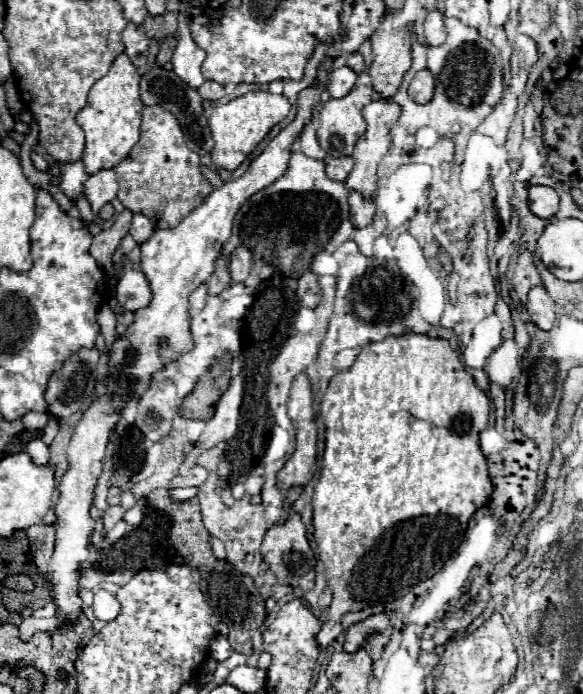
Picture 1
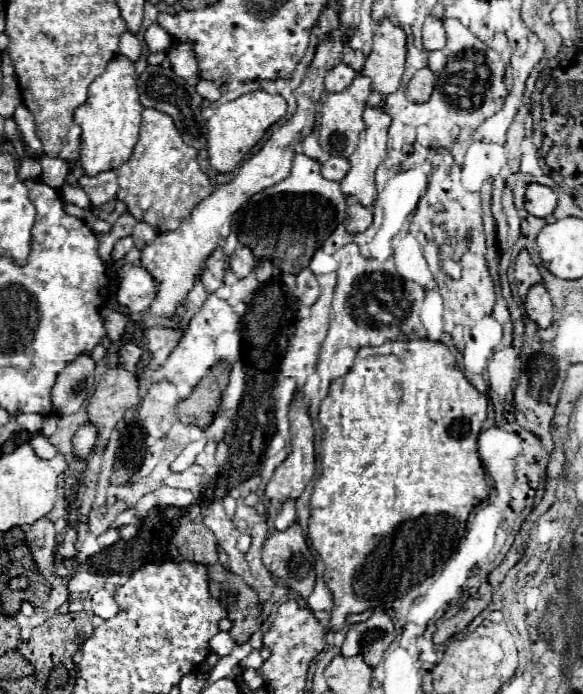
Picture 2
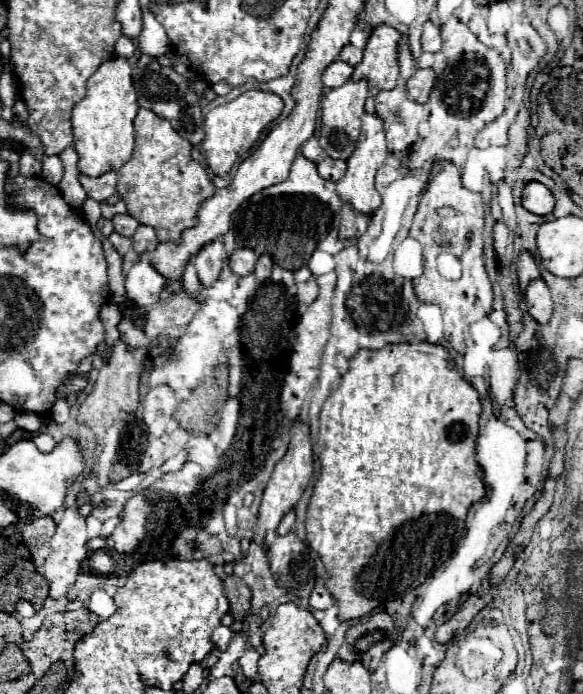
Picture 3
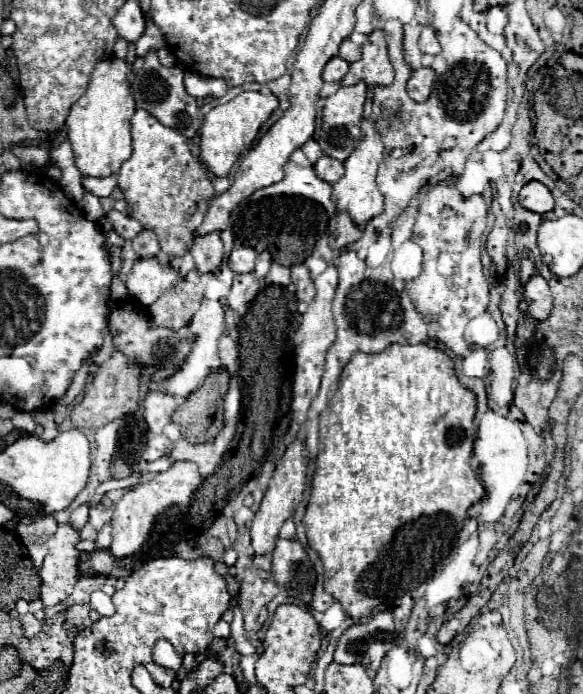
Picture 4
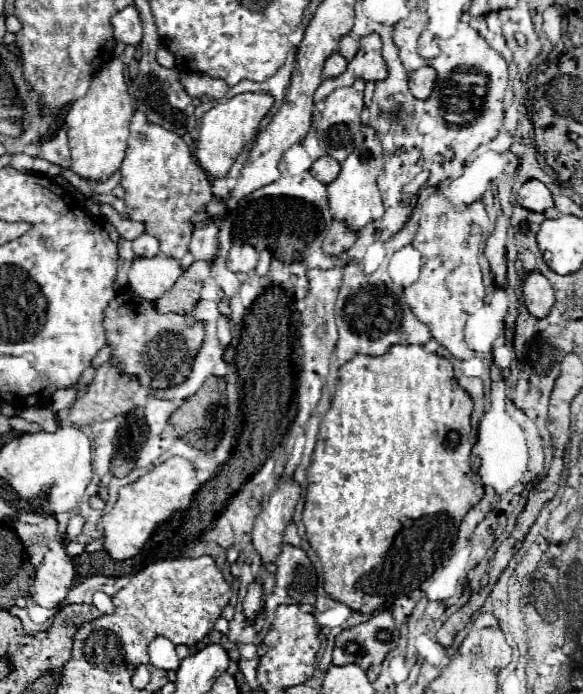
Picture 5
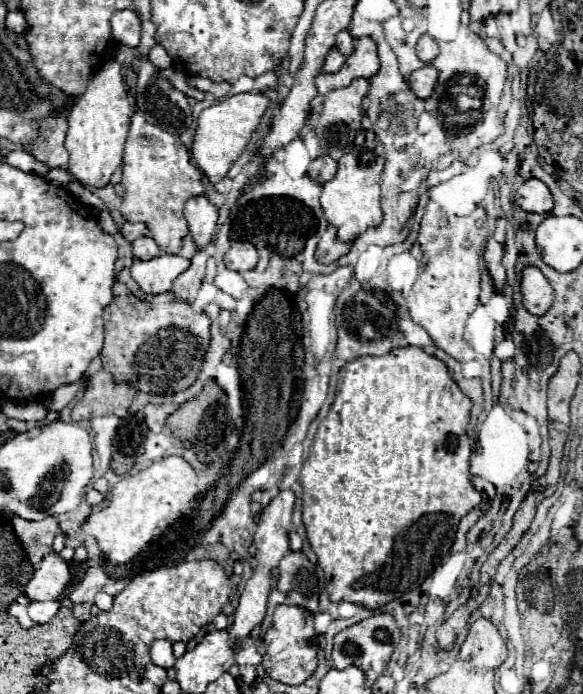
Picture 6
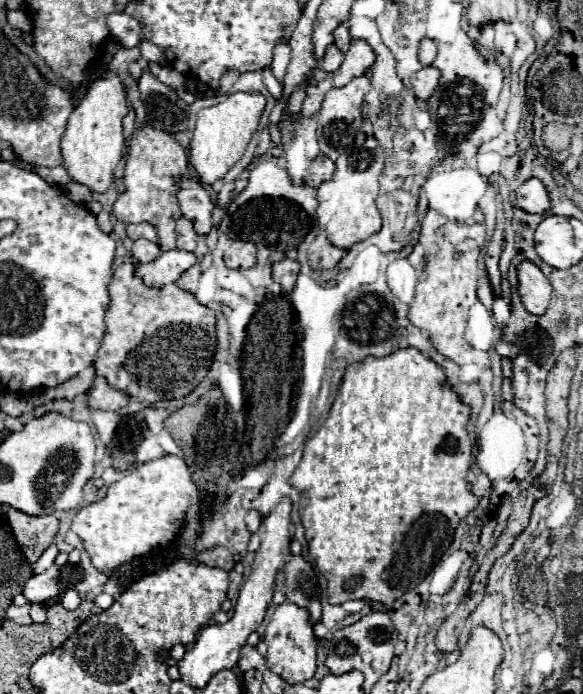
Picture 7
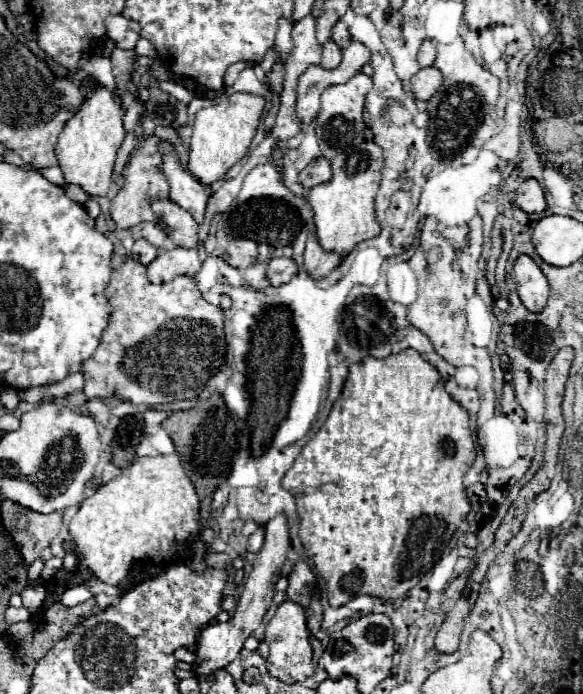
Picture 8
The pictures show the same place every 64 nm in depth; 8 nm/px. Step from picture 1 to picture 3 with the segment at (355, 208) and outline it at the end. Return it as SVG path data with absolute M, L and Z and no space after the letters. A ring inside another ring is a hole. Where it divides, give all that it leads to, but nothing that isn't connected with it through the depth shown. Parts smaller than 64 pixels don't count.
M344 204L342 210L340 210L340 232L338 232L338 238L340 240L352 240L352 238L360 238L364 232L366 232L366 226L368 226L368 220L370 216L364 216L364 214L354 214L354 210Z

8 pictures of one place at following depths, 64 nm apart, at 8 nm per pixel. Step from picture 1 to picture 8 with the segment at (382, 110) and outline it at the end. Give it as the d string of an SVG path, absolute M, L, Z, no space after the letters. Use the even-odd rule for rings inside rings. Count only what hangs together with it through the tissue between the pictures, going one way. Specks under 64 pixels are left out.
M362 142L354 150L354 154L348 156L348 160L336 162L336 158L332 158L330 164L332 178L310 188L306 200L314 212L316 236L320 246L326 252L336 252L338 256L346 258L356 244L380 234L380 224L374 214L374 198L380 184L382 150L374 142Z

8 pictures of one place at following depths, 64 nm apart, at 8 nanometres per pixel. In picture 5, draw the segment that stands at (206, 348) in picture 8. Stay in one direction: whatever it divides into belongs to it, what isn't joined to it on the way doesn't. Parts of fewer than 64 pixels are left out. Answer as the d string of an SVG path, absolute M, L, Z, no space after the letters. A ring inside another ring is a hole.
M130 286L120 288L116 298L104 310L104 330L106 330L108 346L112 348L112 360L118 364L120 372L136 376L144 388L154 388L154 390L156 388L164 390L164 388L184 382L188 378L194 358L204 342L204 324L202 322L194 322L190 318L190 314L176 314L176 312L162 314L156 310L154 302L140 298Z

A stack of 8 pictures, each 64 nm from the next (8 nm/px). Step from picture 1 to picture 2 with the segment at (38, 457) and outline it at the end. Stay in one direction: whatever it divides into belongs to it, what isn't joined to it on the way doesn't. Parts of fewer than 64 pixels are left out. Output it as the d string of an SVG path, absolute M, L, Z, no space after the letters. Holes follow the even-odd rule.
M42 434L34 436L34 438L30 440L30 446L36 450L36 454L38 454L40 458L52 458L52 456L56 454L56 446L54 446L46 436L42 436Z

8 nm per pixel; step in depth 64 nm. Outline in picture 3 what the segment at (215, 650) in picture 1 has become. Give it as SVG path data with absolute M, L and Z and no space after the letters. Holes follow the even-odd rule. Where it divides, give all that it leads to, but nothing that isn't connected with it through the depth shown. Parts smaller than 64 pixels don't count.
M224 624L216 626L216 630L212 632L212 642L220 648L220 650L226 650L228 644L230 644L230 638L232 638L232 630Z

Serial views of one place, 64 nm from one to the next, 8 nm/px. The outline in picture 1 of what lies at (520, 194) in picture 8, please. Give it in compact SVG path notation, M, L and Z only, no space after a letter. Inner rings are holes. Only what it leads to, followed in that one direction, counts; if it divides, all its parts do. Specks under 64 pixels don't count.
M530 186L528 206L538 218L552 218L558 212L558 194L550 186Z

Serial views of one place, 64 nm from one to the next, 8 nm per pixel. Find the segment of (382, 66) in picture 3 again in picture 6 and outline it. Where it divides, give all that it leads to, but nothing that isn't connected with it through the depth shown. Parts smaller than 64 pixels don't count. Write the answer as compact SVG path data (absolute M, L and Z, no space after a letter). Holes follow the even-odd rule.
M358 38L356 40L356 46L354 46L354 52L346 58L344 66L334 72L334 74L324 74L320 72L316 76L316 88L318 88L318 94L316 98L310 102L310 108L312 112L318 112L320 106L322 106L322 100L330 90L336 90L336 88L344 88L348 86L354 78L372 78L372 74L376 74L376 70L380 68L380 62L378 62L378 54L376 54L376 44L370 40L370 38Z

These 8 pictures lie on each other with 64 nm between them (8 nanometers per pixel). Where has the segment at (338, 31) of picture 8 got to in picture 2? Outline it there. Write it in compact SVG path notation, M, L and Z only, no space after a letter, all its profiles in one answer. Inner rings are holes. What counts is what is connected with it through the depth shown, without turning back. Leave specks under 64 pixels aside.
M346 46L346 48L344 48L342 62L344 62L344 64L348 64L348 66L352 66L352 68L358 72L358 70L364 66L364 54L362 54L360 50L354 50L354 48Z

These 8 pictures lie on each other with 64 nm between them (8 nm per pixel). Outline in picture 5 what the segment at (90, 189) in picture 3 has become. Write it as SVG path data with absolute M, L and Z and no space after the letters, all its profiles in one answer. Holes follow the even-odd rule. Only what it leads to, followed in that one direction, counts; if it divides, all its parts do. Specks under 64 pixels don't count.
M116 172L112 178L108 178L106 182L96 182L94 184L94 192L98 192L98 194L108 194L108 192L112 192L116 186L120 184L120 174Z

